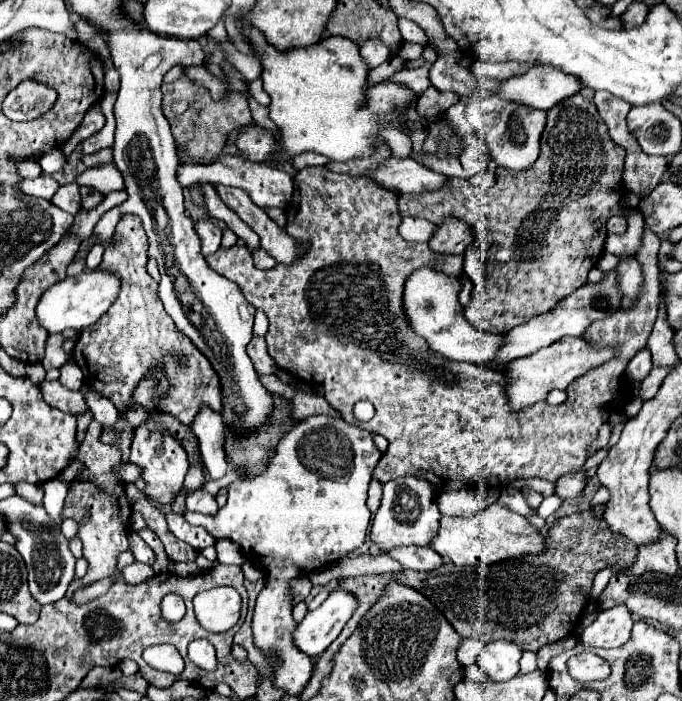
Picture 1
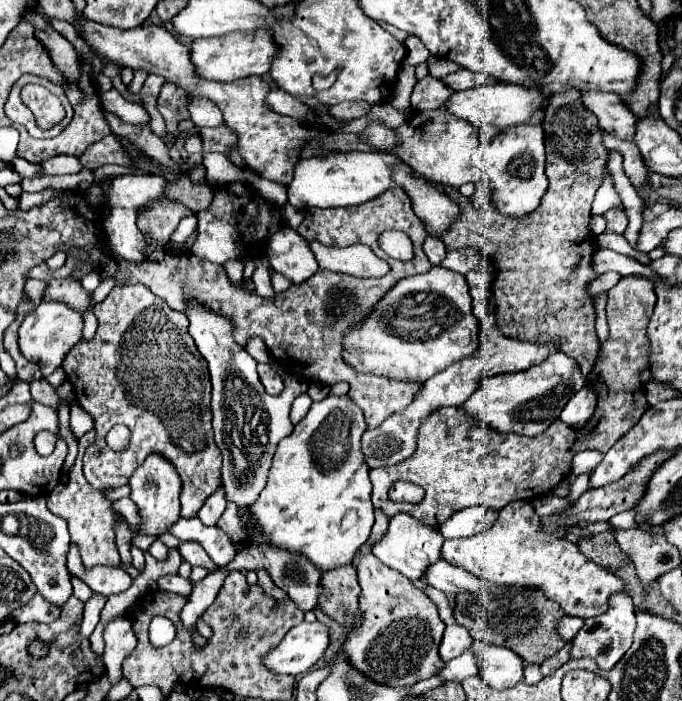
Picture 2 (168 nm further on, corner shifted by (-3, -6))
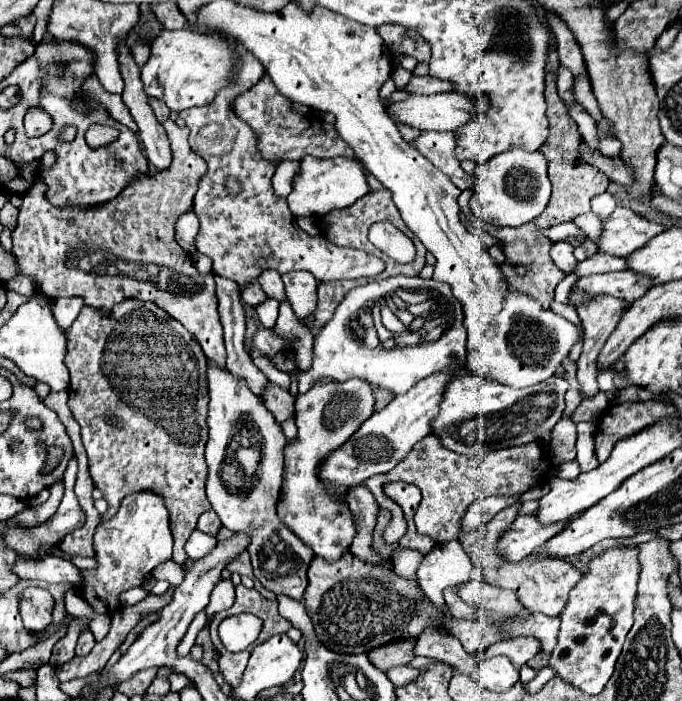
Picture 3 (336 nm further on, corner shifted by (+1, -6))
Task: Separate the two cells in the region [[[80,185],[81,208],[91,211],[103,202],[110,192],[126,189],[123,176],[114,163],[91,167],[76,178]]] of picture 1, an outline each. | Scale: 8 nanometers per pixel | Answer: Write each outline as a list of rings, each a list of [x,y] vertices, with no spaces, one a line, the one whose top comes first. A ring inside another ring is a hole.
[[[114,163],[88,168],[77,176],[76,184],[90,186],[104,197],[110,192],[115,192],[115,190],[122,191],[126,189],[123,176],[119,169],[114,166]]]
[[[80,186],[81,208],[91,211],[103,202],[104,195],[90,186]]]

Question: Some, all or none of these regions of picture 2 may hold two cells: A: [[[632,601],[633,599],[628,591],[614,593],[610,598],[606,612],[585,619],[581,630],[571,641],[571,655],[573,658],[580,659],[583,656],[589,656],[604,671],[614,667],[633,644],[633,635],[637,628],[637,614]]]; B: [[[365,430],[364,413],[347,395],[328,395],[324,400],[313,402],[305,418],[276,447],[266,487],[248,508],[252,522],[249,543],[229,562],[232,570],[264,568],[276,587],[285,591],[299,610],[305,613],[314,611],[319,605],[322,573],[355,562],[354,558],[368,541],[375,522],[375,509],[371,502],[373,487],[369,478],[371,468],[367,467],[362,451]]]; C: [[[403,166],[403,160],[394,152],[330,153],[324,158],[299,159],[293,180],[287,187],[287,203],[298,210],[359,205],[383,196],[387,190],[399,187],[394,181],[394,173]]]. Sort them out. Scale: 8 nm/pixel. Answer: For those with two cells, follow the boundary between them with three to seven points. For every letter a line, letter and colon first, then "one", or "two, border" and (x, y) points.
A: one
B: two, border (248, 544), (268, 544), (271, 547), (303, 555), (323, 572)
C: one

